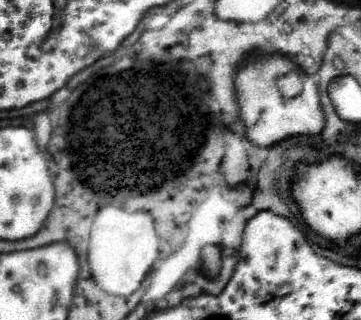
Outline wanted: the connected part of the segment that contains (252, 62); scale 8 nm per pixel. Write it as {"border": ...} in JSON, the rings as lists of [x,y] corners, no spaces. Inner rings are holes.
{"border":[[[248,56],[238,74],[236,74],[236,92],[238,92],[238,104],[240,104],[240,118],[246,126],[246,136],[250,142],[254,142],[260,148],[272,148],[274,144],[290,138],[290,136],[312,136],[320,134],[326,118],[320,104],[318,86],[312,80],[312,76],[304,76],[304,92],[296,98],[284,98],[280,96],[276,88],[276,80],[288,72],[298,70],[298,66],[284,58],[284,56]]]}

